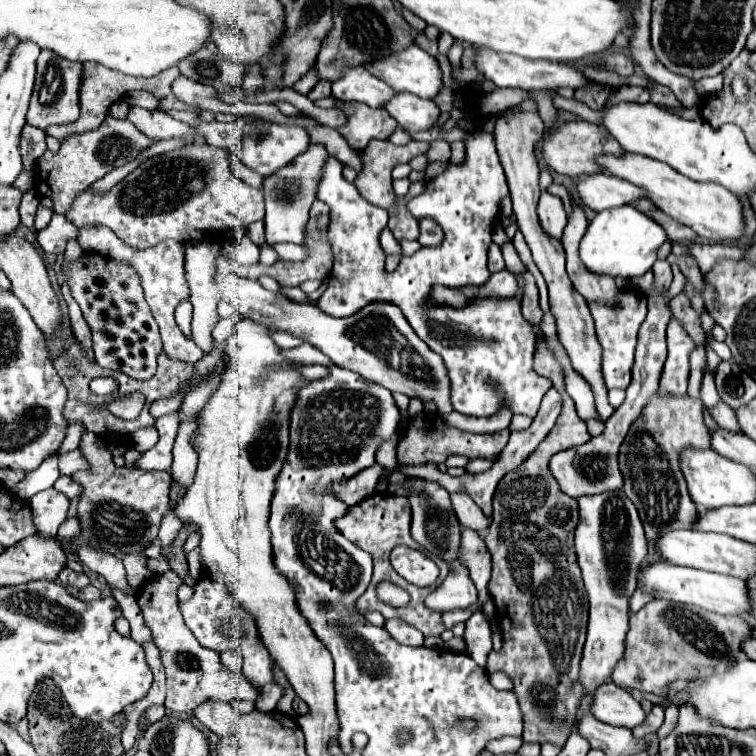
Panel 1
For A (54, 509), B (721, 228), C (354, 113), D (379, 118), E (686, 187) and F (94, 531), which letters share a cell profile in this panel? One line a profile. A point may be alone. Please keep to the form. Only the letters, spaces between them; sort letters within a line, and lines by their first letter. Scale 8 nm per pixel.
A
B E
C D
F

